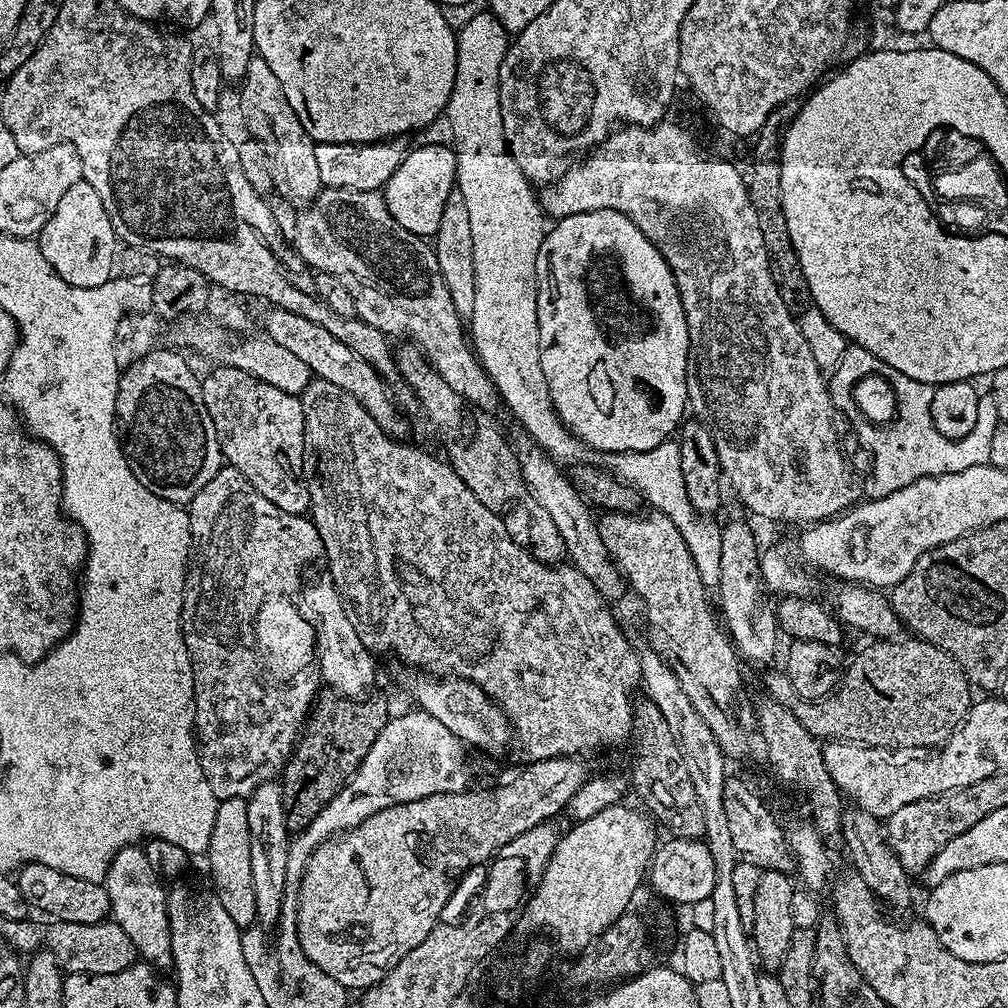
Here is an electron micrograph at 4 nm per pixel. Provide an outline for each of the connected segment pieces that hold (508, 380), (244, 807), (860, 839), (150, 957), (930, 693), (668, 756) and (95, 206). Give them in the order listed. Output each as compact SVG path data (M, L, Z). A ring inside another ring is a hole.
M483 10L484 12L476 12L464 25L459 25L456 32L456 77L454 78L454 90L450 94L450 102L446 109L446 121L452 127L452 136L454 147L456 149L456 188L464 196L466 207L470 212L470 227L471 237L474 242L474 310L470 317L470 340L473 344L474 351L480 361L480 365L486 370L486 374L494 382L496 387L497 397L505 404L506 407L512 411L512 416L525 428L527 435L531 437L539 448L543 448L545 452L549 453L551 458L561 466L567 464L594 464L609 472L616 480L621 480L623 484L629 484L635 488L637 493L648 503L649 509L666 514L670 518L670 522L674 522L674 526L678 526L678 534L682 534L682 538L686 538L686 546L690 546L690 554L694 558L694 566L698 566L698 578L702 578L704 587L709 590L716 590L719 586L719 574L721 567L721 545L722 538L721 525L715 524L715 519L701 518L696 512L694 506L691 505L690 498L687 497L685 483L682 478L681 459L679 457L679 443L675 439L669 438L663 440L658 446L654 446L654 450L646 450L645 452L597 452L594 448L589 448L588 445L582 443L576 436L566 434L566 429L563 422L558 418L558 414L552 405L552 399L548 393L548 383L546 382L546 374L542 374L542 358L540 357L540 339L538 338L538 314L536 313L536 289L538 287L538 277L536 275L536 259L538 258L538 250L544 241L544 234L546 231L546 223L544 224L546 213L540 206L537 193L534 191L533 185L522 174L522 170L514 162L512 153L508 150L508 143L506 142L506 134L502 126L502 106L500 105L500 67L504 61L504 56L508 52L508 45L510 43L509 33L504 31L502 22L498 22L498 18L492 15L491 11Z
M245 797L224 799L217 803L213 833L206 853L212 891L226 914L241 930L251 927L256 921L257 899L254 896L254 881L251 877L250 826L247 821L248 802Z
M852 806L843 813L840 821L842 841L848 847L848 856L852 859L851 867L870 886L872 893L881 901L888 900L887 907L904 908L912 900L912 884L910 874L902 866L902 862L894 854L888 844L888 838L881 821L871 816L866 810Z
M129 846L118 850L110 862L110 870L103 880L103 886L109 894L111 919L126 930L130 942L134 942L141 961L157 969L172 968L172 942L170 922L168 921L168 892L165 881L147 861L143 847Z
M909 637L910 640L904 640L905 638L893 638L890 640L881 640L877 639L871 641L870 645L864 647L852 660L849 664L845 674L841 675L839 682L837 683L836 688L833 689L832 693L829 693L821 700L810 701L804 700L798 694L798 690L795 689L794 684L790 681L790 676L788 675L785 669L774 668L775 666L769 667L766 673L762 676L762 686L766 693L769 701L773 704L780 705L784 709L790 710L792 714L800 722L803 723L806 730L810 731L810 734L819 740L846 740L854 744L866 745L870 748L883 748L885 750L893 750L892 748L924 748L920 750L928 750L930 746L933 748L941 747L945 741L952 736L953 731L957 728L958 725L965 719L968 714L969 709L972 705L972 697L970 698L970 690L972 691L970 682L967 676L960 668L960 664L957 663L955 659L948 652L941 650L935 644L931 644L928 641L919 639L917 637Z
M647 698L641 700L641 704L639 701L632 710L630 740L636 743L636 757L632 760L630 773L631 791L640 795L645 804L643 807L661 825L664 823L673 837L681 840L703 837L702 806L698 802L698 794L694 794L694 782L690 782L690 770L686 770L686 762L682 762L678 742L674 742L674 734L670 734L670 726L666 726L666 718L662 718L662 710L658 710L655 702Z
M87 179L74 182L62 199L58 201L58 210L46 222L41 230L38 243L42 258L50 262L52 271L70 286L93 288L102 286L102 282L113 279L112 267L116 264L116 231L102 206L99 187Z

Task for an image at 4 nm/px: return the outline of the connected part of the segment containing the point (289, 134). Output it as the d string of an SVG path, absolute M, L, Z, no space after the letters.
M253 55L250 66L246 66L246 74L238 85L238 91L240 116L248 127L247 135L266 149L275 191L280 191L292 204L311 204L324 188L314 154L317 141L312 140L310 134L306 134L302 122L298 122L298 114L294 114L294 106L290 106L274 70L266 66L261 56Z

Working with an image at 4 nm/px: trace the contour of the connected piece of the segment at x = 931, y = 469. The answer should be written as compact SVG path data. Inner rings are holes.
M849 343L842 354L842 360L827 377L828 393L834 402L837 413L850 423L856 424L862 439L868 443L872 451L872 492L873 497L894 494L894 490L902 490L902 486L910 486L923 476L941 476L947 472L970 470L970 466L982 466L990 458L990 445L994 430L1002 423L994 398L990 394L981 395L978 402L978 422L974 422L974 430L957 440L938 434L930 414L933 385L918 382L914 378L906 378L894 366L886 366L882 358L874 358L870 350ZM872 373L883 373L893 387L897 398L895 419L888 424L874 425L863 419L852 400L852 387L860 378Z

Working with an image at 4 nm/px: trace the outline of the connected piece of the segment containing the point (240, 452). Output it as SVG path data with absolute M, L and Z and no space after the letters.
M216 366L211 370L208 377L201 379L200 389L225 461L238 469L266 502L274 502L286 514L305 515L312 503L294 459L300 457L304 445L300 397L286 394L286 390L278 390L278 386L270 386L270 382L262 382L262 378L254 378L237 368Z

